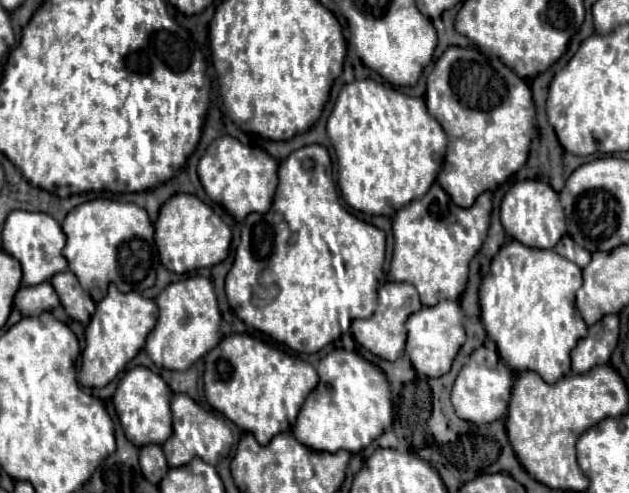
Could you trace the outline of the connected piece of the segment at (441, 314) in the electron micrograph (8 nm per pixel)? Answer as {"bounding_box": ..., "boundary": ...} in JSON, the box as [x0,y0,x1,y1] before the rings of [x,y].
{"bounding_box":[406,300,464,378],"boundary":[[[442,300],[436,306],[424,306],[418,310],[414,316],[406,320],[408,328],[408,338],[406,338],[406,354],[416,368],[416,372],[430,376],[430,378],[440,378],[446,374],[464,344],[464,328],[462,328],[462,310],[456,300]]]}

